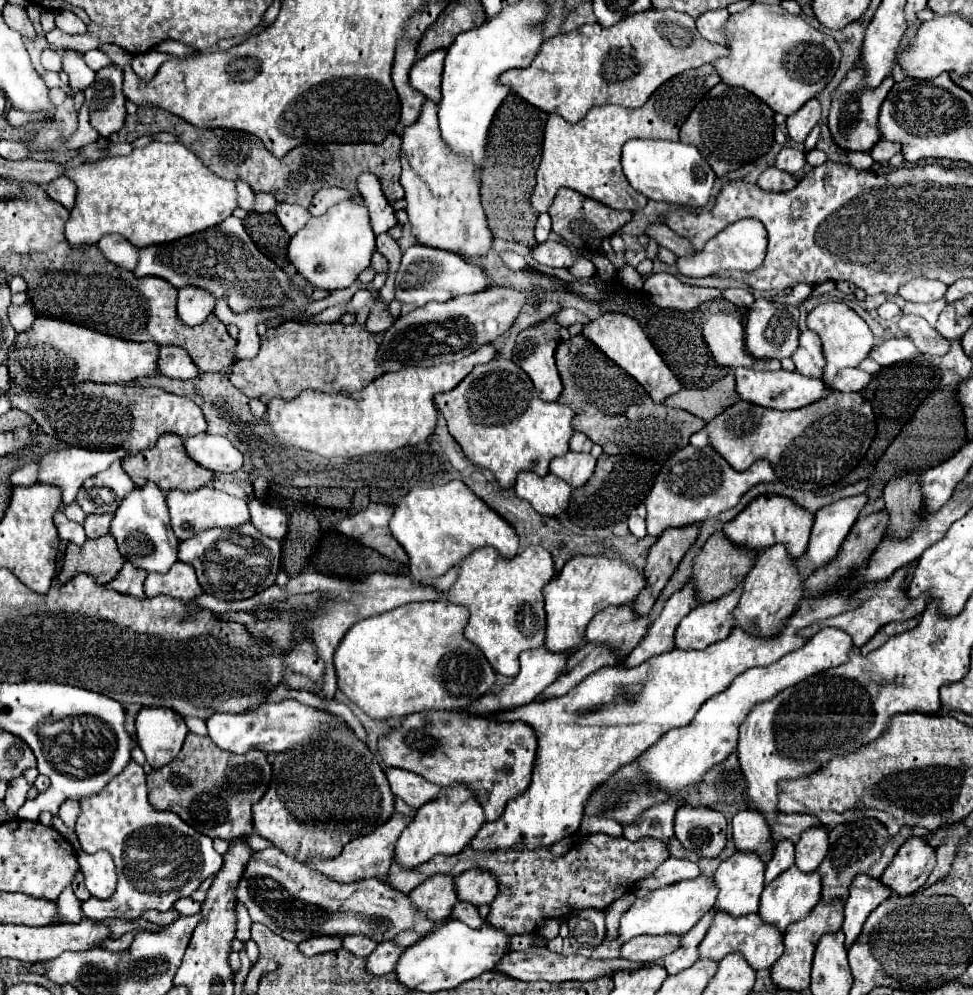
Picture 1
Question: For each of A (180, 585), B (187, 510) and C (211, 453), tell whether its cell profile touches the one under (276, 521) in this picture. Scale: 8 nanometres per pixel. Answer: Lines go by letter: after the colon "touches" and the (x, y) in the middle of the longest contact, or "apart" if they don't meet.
A: apart
B: touches (248, 512)
C: apart

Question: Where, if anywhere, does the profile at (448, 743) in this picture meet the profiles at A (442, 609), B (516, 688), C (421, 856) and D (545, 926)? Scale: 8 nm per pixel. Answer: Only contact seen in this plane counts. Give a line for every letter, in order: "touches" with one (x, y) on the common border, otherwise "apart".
A: touches (431, 708)
B: touches (475, 714)
C: touches (473, 793)
D: apart

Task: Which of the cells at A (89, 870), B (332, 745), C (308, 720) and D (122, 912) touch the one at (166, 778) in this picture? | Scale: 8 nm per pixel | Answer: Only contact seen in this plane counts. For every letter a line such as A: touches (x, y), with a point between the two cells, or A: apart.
A: apart
B: touches (259, 798)
C: touches (234, 752)
D: touches (173, 812)

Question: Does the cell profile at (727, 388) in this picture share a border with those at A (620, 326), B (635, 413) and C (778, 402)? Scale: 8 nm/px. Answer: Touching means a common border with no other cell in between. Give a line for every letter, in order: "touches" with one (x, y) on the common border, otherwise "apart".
A: touches (670, 395)
B: touches (685, 410)
C: touches (735, 384)

